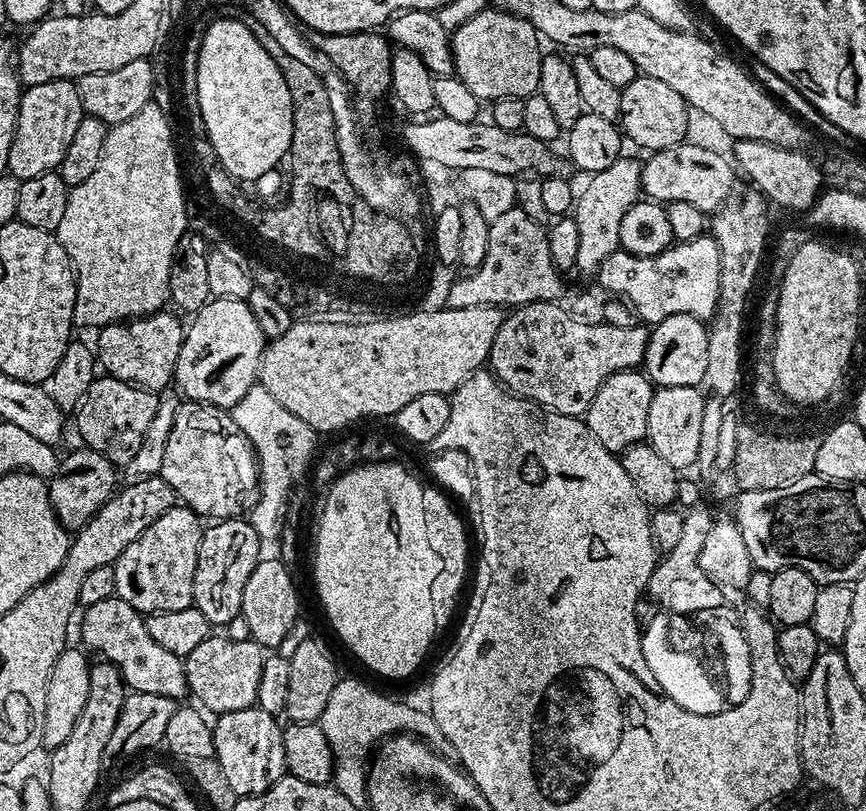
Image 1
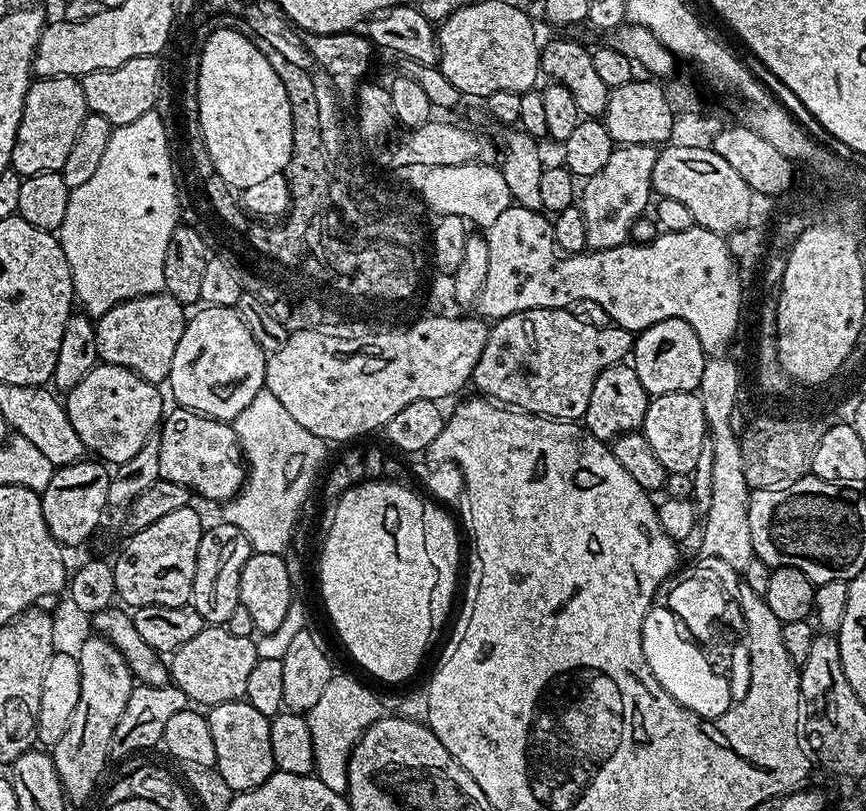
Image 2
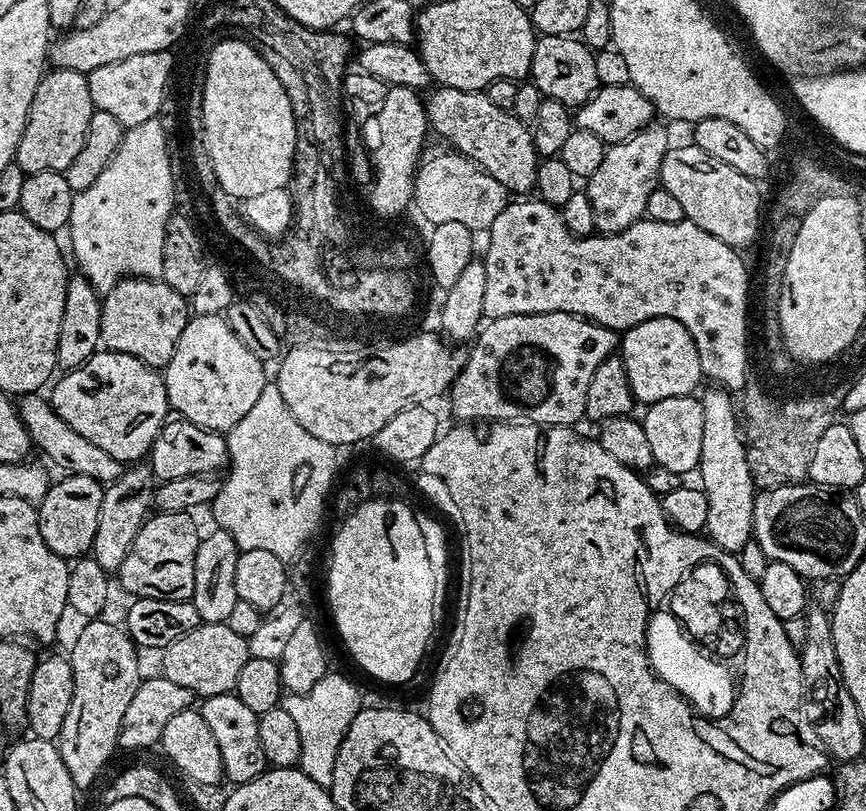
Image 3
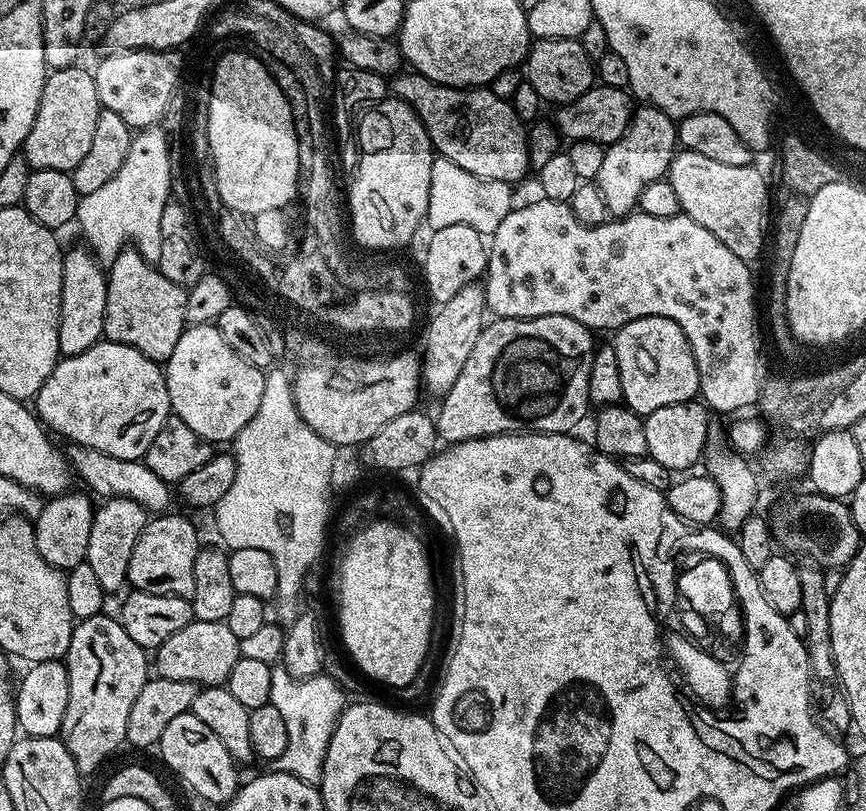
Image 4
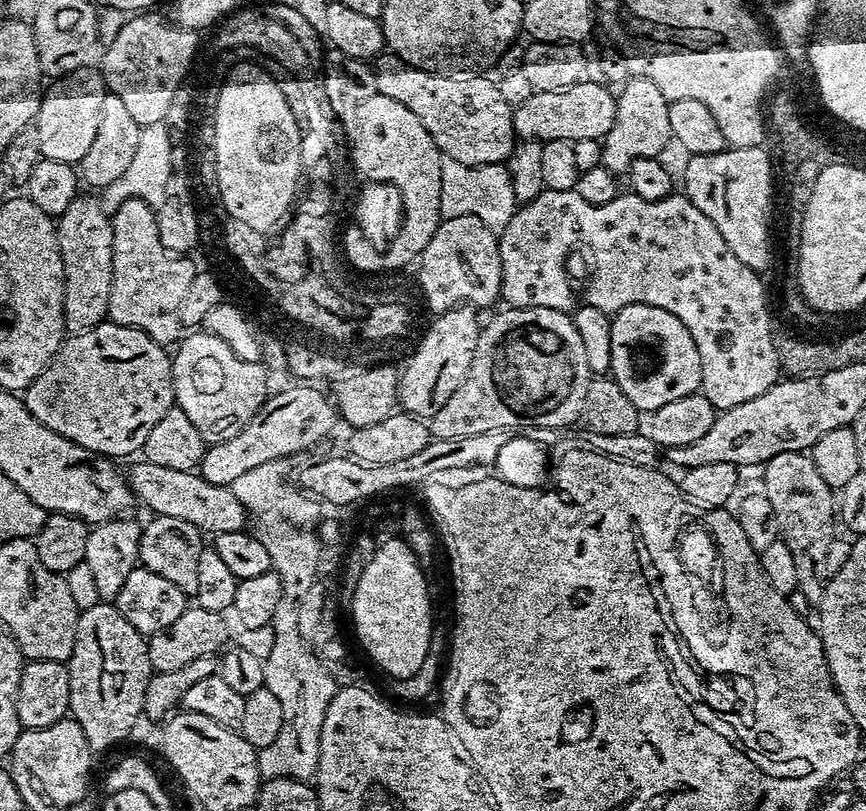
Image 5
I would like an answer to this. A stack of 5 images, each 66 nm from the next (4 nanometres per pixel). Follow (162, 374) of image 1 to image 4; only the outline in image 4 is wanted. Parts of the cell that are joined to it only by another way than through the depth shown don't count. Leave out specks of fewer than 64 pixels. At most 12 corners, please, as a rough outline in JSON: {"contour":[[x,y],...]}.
{"contour":[[135,247],[107,269],[104,336],[167,362],[185,285]]}

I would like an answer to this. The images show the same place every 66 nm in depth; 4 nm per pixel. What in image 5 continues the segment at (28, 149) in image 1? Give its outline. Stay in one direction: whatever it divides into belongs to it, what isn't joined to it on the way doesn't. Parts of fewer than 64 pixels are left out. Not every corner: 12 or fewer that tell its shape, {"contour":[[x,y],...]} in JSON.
{"contour":[[85,66],[40,97],[43,159],[79,165],[106,95]]}

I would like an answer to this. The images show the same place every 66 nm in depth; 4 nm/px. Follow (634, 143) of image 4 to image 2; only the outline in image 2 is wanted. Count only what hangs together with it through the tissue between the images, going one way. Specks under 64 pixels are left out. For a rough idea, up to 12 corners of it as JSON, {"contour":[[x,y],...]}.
{"contour":[[613,147],[578,192],[591,251],[629,243],[657,149]]}

